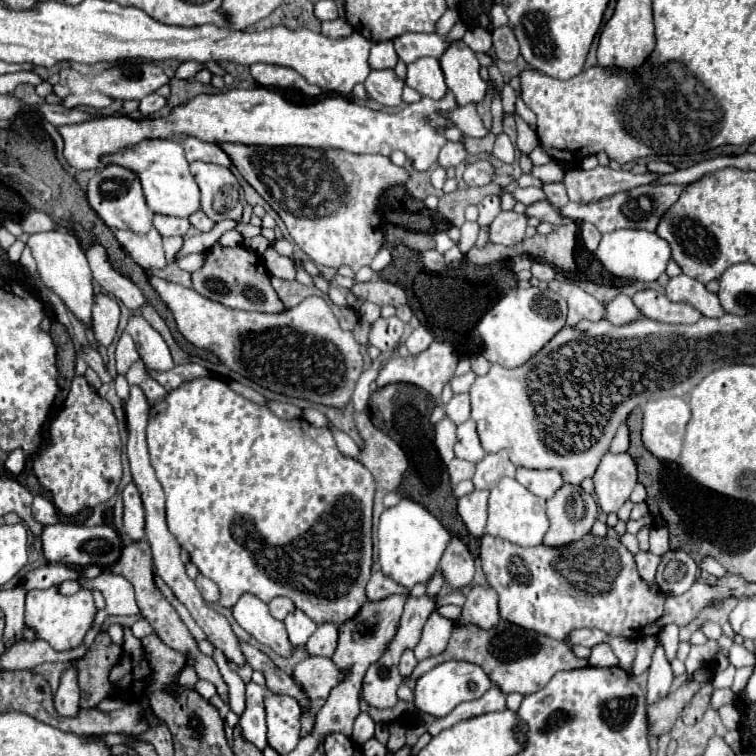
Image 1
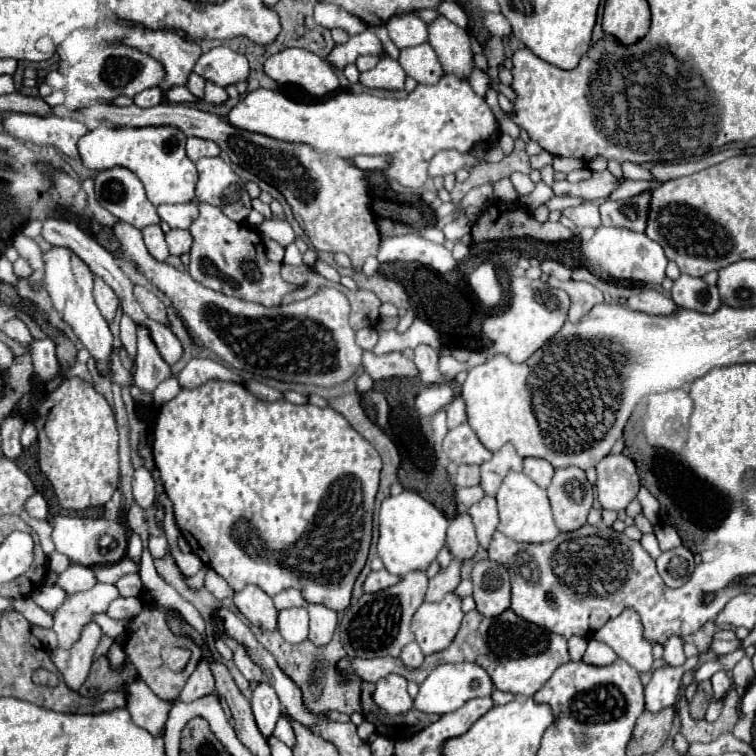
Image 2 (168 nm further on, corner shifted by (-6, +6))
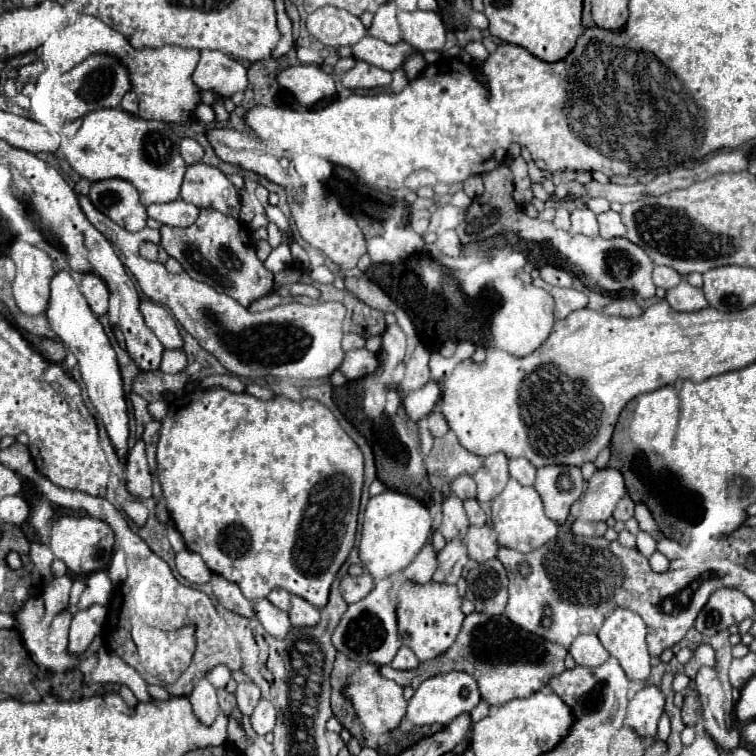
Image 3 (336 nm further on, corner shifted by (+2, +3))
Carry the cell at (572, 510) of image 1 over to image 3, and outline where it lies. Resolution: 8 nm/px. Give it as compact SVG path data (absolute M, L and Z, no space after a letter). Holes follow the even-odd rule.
M543 466L537 470L535 490L543 500L545 516L563 526L571 506L583 494L581 470L573 466Z

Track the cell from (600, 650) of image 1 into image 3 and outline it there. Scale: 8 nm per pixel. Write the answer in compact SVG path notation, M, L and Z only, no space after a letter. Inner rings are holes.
M595 634L577 636L571 642L569 652L571 652L571 656L575 658L577 664L585 664L585 666L591 666L591 668L601 666L609 658L607 650L601 646L601 642L599 642L599 638Z

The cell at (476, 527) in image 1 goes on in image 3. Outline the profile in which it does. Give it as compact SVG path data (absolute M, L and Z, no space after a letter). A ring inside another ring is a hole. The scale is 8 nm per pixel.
M481 524L481 526L471 526L467 532L467 552L471 558L475 558L477 562L485 562L489 558L495 556L495 550L499 546L497 542L497 534L493 530L491 524Z

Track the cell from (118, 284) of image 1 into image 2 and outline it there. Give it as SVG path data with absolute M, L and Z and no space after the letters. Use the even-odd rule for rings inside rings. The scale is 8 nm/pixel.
M135 287L135 297L141 305L141 309L145 311L145 315L165 327L169 327L169 319L167 319L167 305L165 301L153 291L153 289L143 289L143 287Z

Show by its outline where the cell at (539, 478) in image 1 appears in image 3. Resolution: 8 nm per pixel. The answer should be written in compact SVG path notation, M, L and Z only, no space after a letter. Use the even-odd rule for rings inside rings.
M513 458L513 460L509 460L509 472L523 486L533 486L535 484L537 468L527 458Z

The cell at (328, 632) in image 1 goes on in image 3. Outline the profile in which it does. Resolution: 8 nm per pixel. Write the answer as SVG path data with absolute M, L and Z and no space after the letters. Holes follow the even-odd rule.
M293 596L293 608L291 608L289 616L291 616L291 624L297 628L317 626L317 622L321 620L319 608L315 608L313 604L309 604L307 600L303 600L299 596Z

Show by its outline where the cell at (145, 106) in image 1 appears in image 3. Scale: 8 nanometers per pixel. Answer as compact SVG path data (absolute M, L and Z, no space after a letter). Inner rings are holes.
M127 92L127 94L123 96L121 108L123 108L125 112L129 112L129 114L137 116L137 114L139 114L139 98L137 98L137 94L133 94L133 92Z

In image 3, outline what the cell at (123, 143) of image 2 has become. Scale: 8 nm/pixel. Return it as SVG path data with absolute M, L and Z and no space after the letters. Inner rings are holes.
M117 108L89 112L79 132L63 138L61 154L77 174L91 182L103 178L123 178L131 182L139 190L143 206L177 200L187 168L179 154L179 136L167 122L143 120Z

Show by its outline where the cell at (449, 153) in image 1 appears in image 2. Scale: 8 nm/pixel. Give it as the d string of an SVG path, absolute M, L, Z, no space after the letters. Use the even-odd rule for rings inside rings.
M441 151L431 159L427 173L429 177L437 177L437 175L445 177L449 173L455 173L461 167L473 167L475 163L477 159L471 155L457 155L457 151Z

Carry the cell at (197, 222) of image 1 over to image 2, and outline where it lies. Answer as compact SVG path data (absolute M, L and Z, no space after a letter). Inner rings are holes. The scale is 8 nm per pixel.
M199 203L199 217L189 227L193 237L191 245L191 263L187 271L191 277L213 291L233 295L243 301L261 303L265 307L275 307L281 303L281 297L293 291L293 285L281 279L281 263L273 263L265 257L265 247L259 231L245 223L231 221L219 207L209 203Z

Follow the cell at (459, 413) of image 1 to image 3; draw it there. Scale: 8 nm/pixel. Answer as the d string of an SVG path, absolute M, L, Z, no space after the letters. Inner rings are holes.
M433 412L427 416L429 420L429 428L433 432L433 436L445 436L449 430L449 422L445 422L445 416L441 412Z

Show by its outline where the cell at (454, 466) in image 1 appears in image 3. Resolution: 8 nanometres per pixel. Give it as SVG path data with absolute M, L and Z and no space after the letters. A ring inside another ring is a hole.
M461 474L461 478L455 478L455 480L451 482L451 492L453 492L457 498L471 498L471 496L475 496L473 476L471 476L471 474Z

